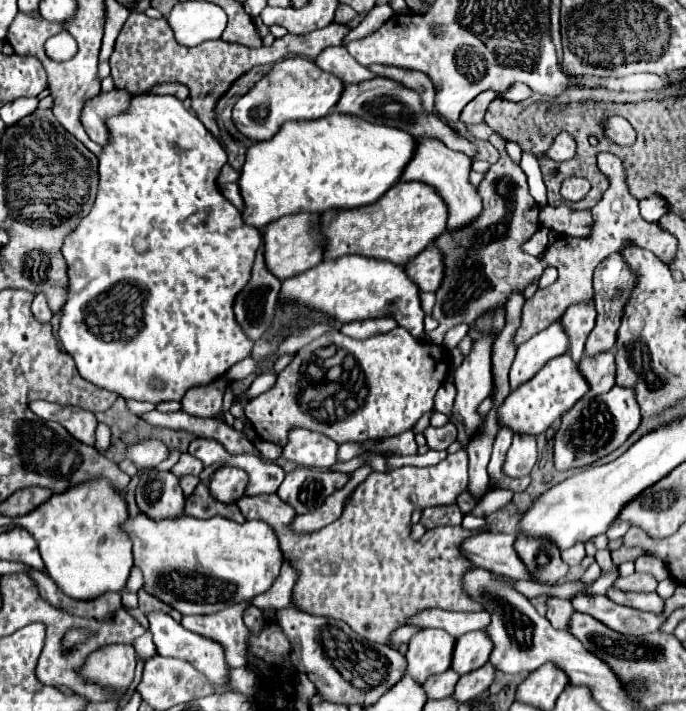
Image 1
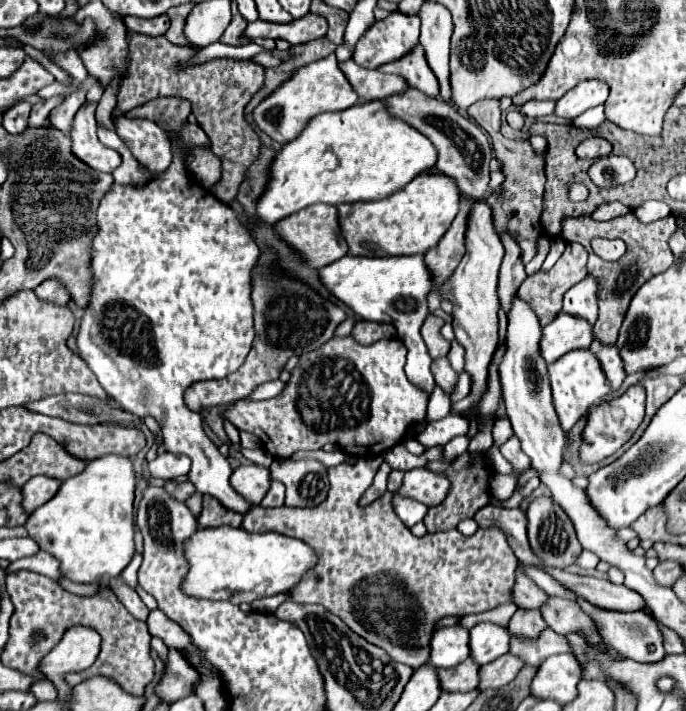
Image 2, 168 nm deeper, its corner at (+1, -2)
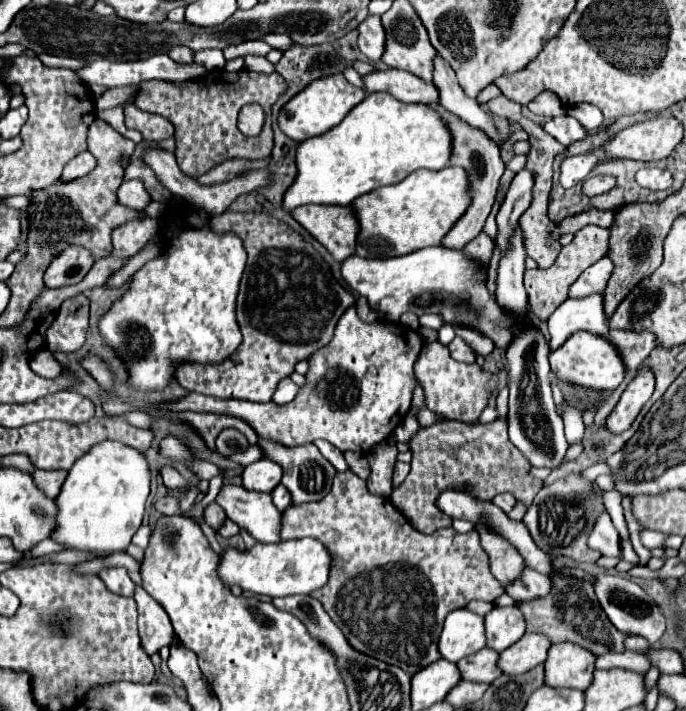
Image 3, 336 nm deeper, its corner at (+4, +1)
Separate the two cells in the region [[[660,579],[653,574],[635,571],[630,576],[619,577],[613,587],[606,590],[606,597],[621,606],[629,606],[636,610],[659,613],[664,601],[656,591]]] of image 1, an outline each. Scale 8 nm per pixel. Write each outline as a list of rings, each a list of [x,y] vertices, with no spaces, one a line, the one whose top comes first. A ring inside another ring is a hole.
[[[635,571],[625,578],[617,578],[613,587],[631,592],[655,592],[659,581],[653,574]]]
[[[616,587],[608,588],[605,595],[621,606],[652,613],[659,613],[663,609],[665,601],[657,592],[631,592]]]

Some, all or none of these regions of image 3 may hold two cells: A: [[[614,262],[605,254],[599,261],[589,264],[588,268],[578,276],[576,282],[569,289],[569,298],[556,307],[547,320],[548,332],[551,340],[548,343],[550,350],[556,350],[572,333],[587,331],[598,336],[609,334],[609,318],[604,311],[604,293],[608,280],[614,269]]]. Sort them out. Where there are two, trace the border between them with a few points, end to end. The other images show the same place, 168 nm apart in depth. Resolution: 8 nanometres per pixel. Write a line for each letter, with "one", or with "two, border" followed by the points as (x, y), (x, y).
A: two, border (602, 292), (592, 292), (585, 296), (569, 298)

